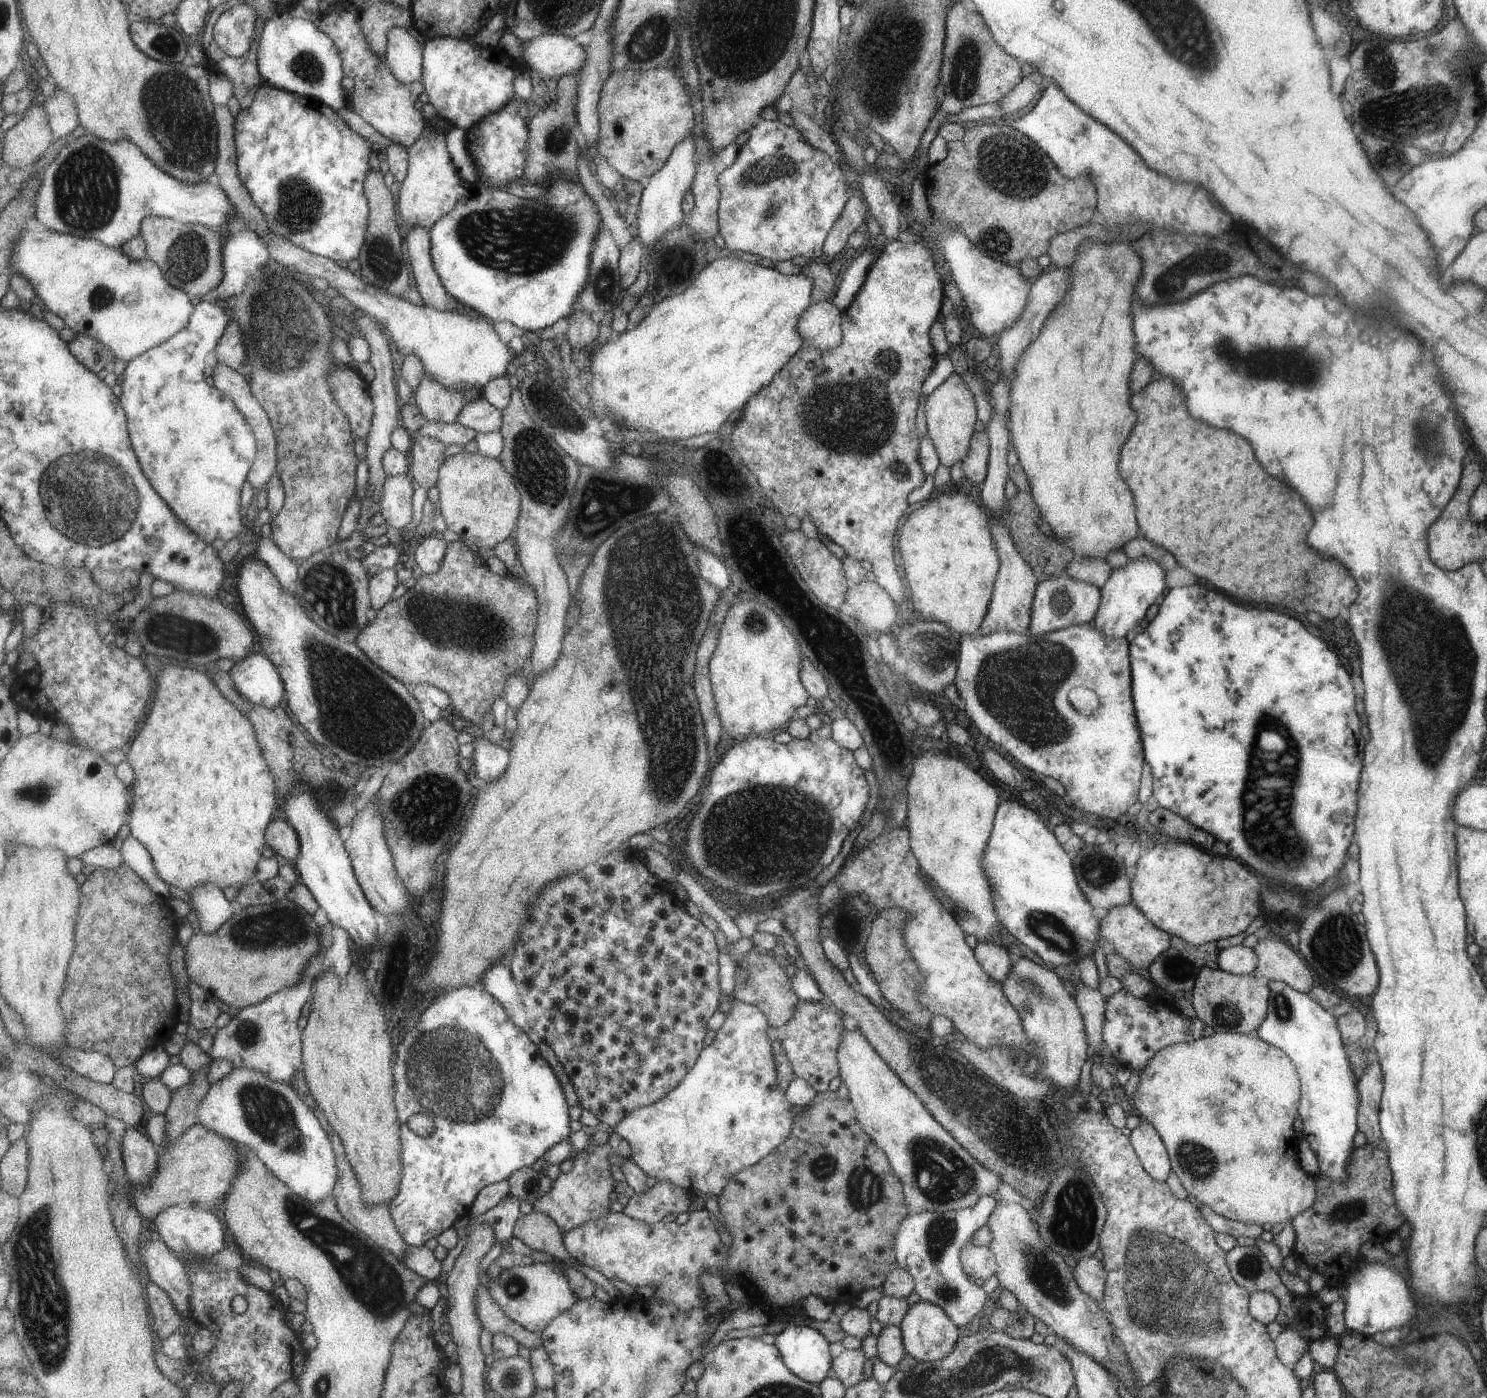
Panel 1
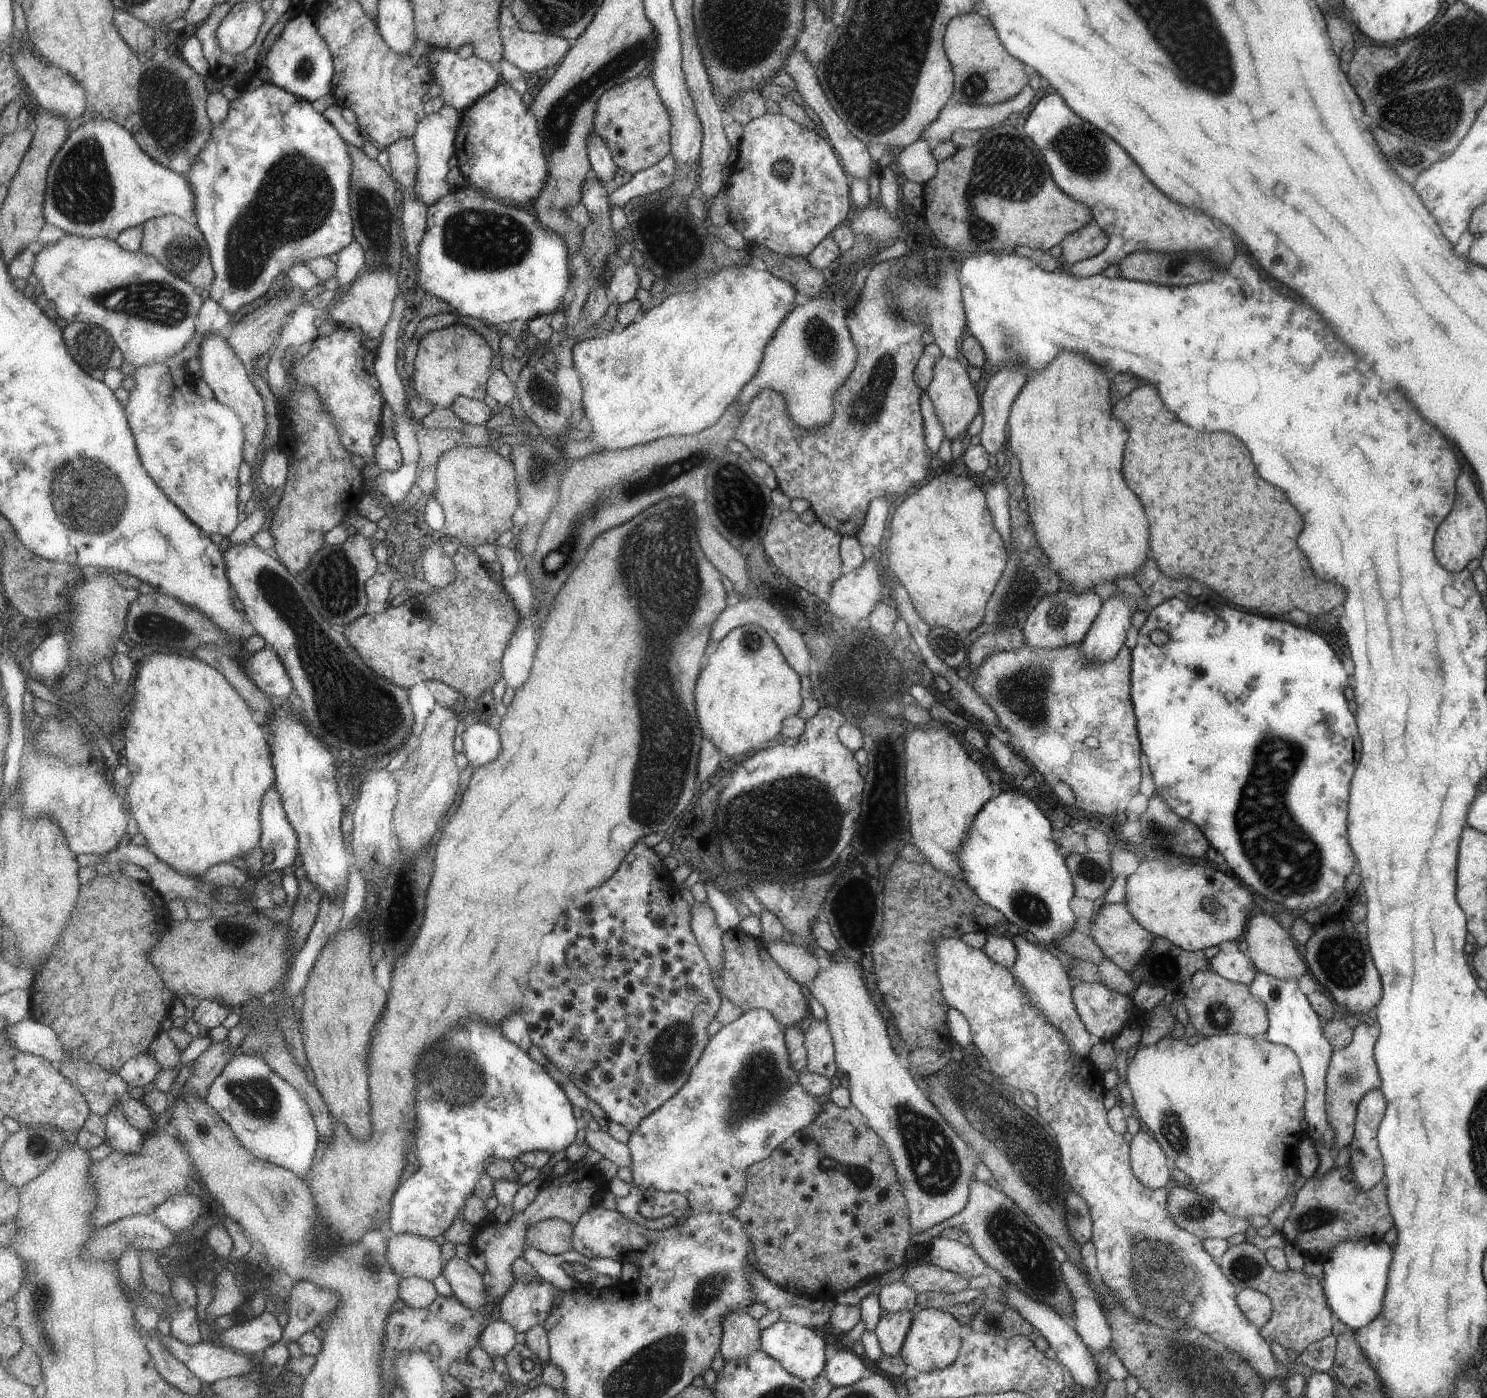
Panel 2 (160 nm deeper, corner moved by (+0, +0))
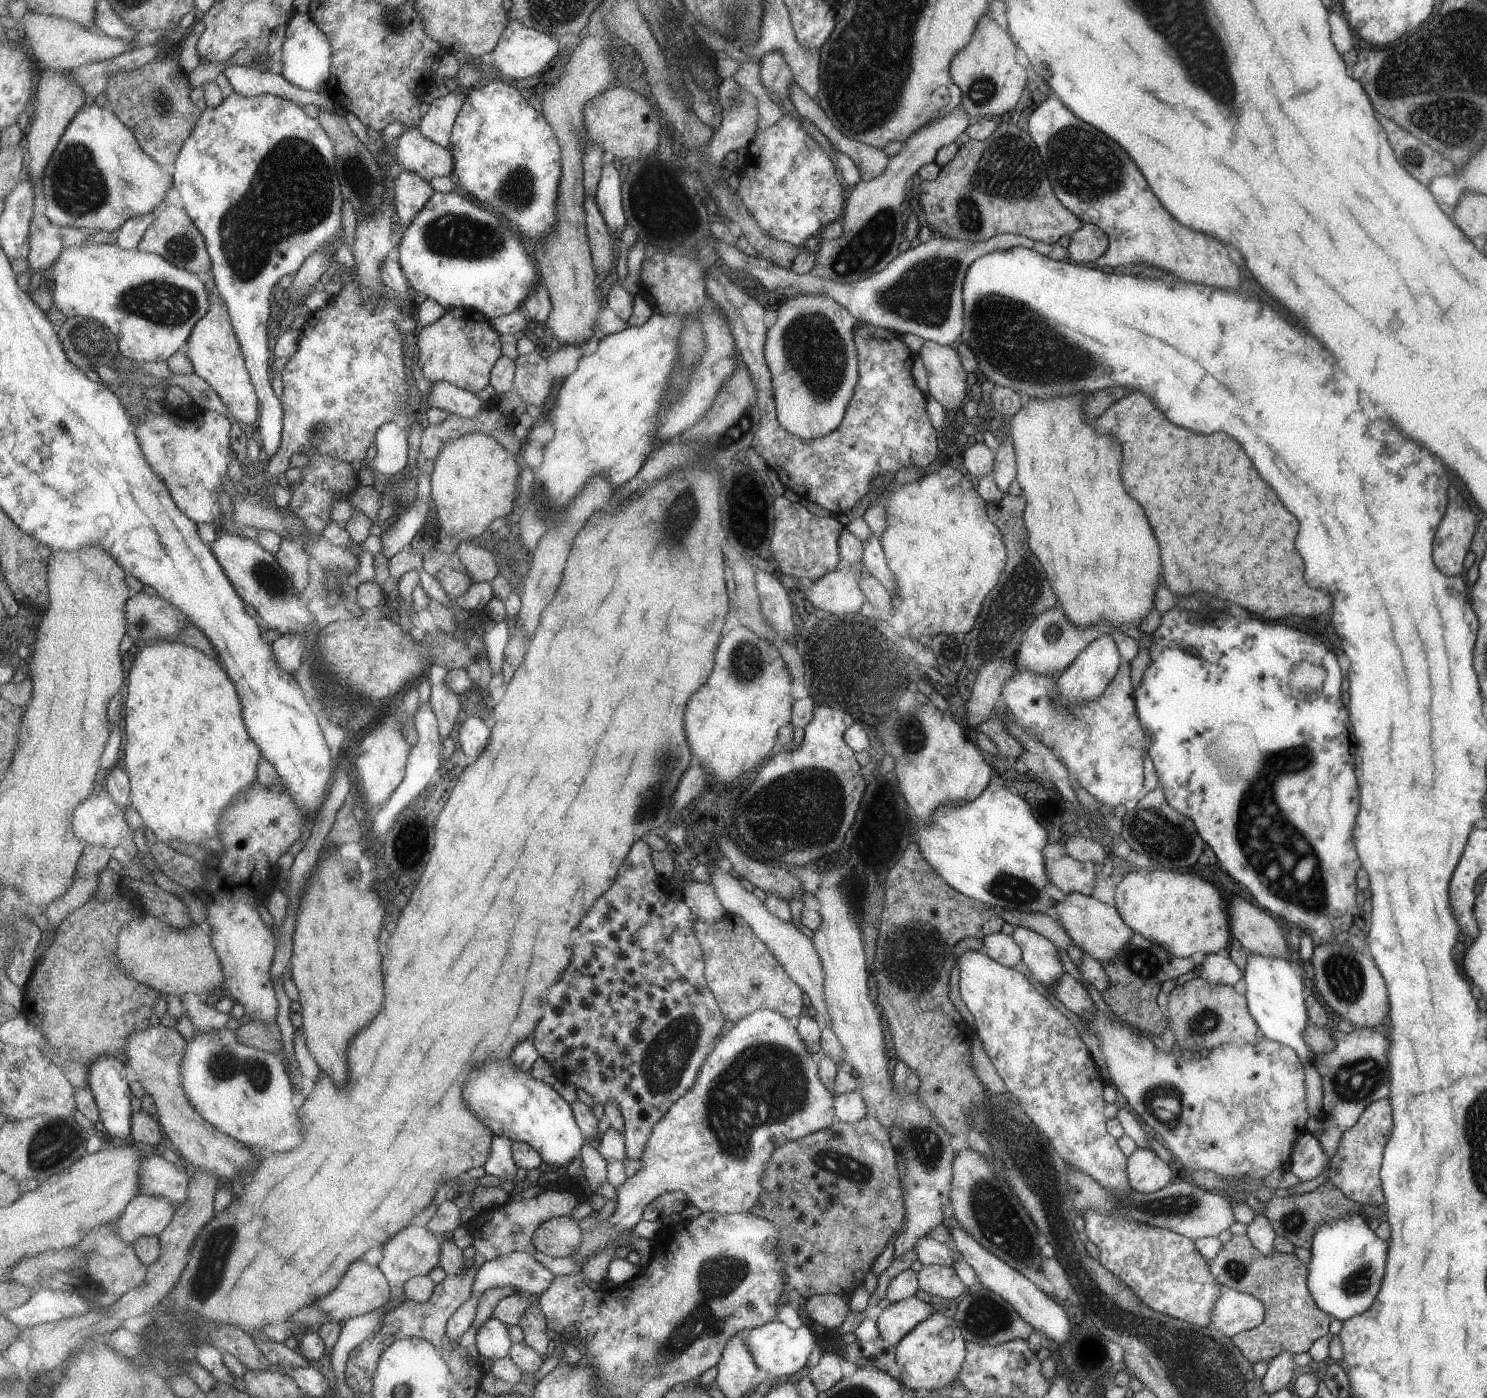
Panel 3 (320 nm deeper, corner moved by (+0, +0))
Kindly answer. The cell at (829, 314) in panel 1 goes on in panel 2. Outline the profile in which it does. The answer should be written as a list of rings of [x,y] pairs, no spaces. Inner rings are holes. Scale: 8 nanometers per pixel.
[[[828,294],[800,298],[796,301],[791,311],[784,316],[783,322],[779,324],[776,331],[773,331],[771,340],[767,342],[757,374],[751,376],[741,387],[738,398],[735,400],[738,410],[736,415],[743,414],[748,402],[758,390],[769,389],[784,397],[788,415],[797,426],[815,429],[831,423],[835,410],[834,392],[846,382],[857,360],[857,348],[848,331],[846,312],[847,310]]]

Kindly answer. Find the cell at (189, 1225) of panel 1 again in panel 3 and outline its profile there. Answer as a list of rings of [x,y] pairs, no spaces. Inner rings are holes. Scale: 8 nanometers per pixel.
[[[152,1150],[153,1154],[149,1155],[140,1166],[140,1190],[145,1194],[155,1195],[158,1197],[168,1198],[176,1208],[179,1208],[188,1199],[188,1190],[191,1178],[187,1174],[187,1170],[179,1163],[171,1163],[169,1160],[161,1157],[160,1151]]]

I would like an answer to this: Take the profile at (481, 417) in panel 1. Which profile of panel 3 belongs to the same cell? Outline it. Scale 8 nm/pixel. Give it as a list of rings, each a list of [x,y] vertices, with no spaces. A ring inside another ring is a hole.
[[[449,381],[435,383],[430,393],[428,409],[437,407],[462,417],[475,417],[485,404],[475,396],[474,392],[451,384]]]

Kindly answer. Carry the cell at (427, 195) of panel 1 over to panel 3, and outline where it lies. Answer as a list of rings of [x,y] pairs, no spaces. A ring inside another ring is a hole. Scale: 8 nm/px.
[[[451,87],[450,92],[444,97],[433,100],[430,109],[419,122],[424,135],[433,142],[449,148],[452,143],[452,132],[466,97],[460,90]]]

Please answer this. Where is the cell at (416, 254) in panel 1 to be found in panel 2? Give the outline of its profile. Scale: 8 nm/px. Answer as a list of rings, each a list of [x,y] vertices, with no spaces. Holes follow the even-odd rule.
[[[414,188],[403,191],[403,206],[401,208],[403,236],[413,266],[418,266],[420,242],[428,227],[428,207],[415,194]]]

